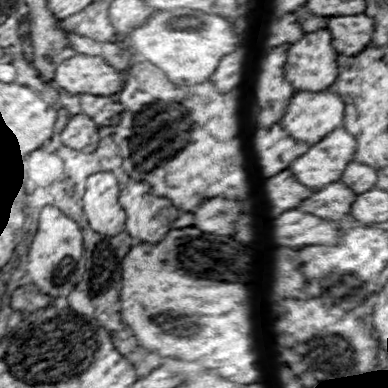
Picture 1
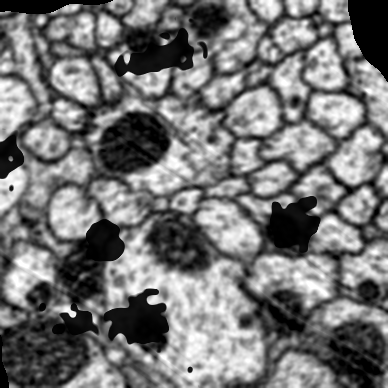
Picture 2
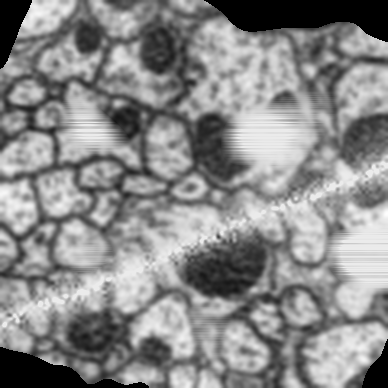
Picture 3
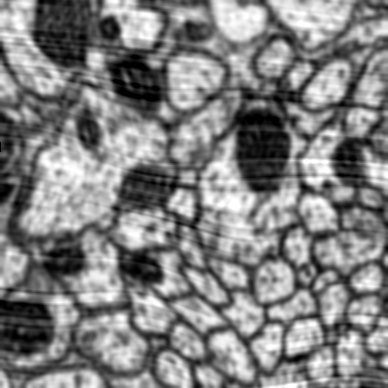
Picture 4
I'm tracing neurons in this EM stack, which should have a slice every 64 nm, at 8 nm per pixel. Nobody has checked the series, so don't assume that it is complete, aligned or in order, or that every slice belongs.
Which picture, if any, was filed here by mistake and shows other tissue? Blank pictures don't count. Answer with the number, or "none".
none

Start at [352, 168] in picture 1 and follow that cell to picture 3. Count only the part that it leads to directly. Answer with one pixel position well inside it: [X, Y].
[11, 122]

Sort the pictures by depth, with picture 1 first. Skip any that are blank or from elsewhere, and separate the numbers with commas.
1, 3, 2, 4

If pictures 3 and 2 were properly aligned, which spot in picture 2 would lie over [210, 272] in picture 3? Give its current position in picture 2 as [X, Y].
[142, 133]

